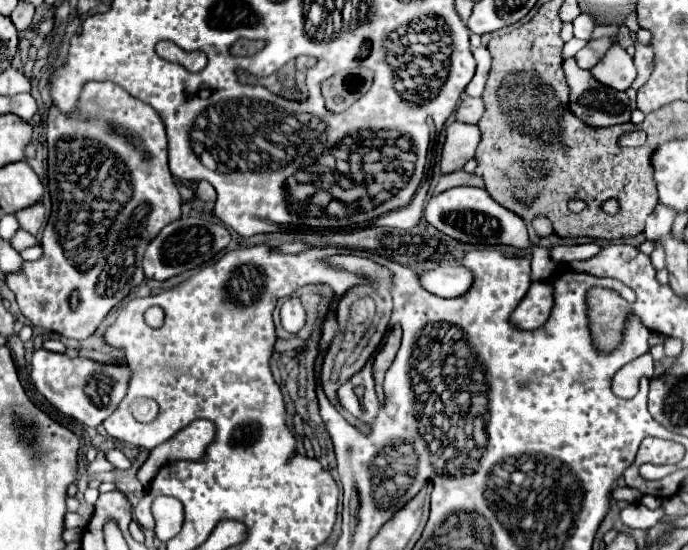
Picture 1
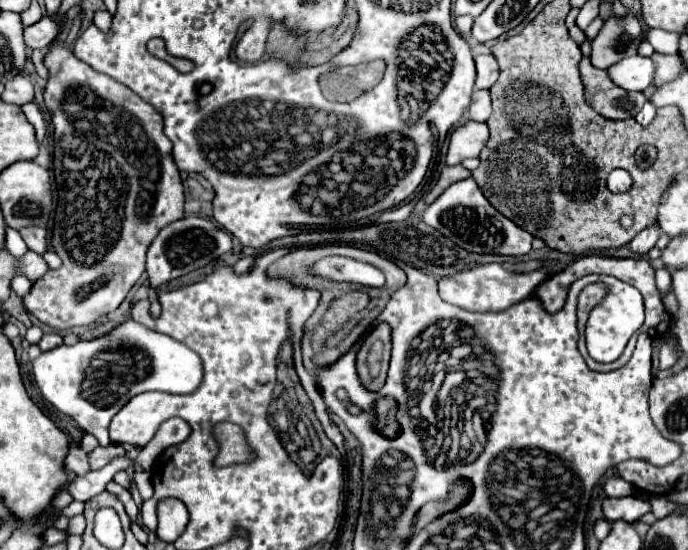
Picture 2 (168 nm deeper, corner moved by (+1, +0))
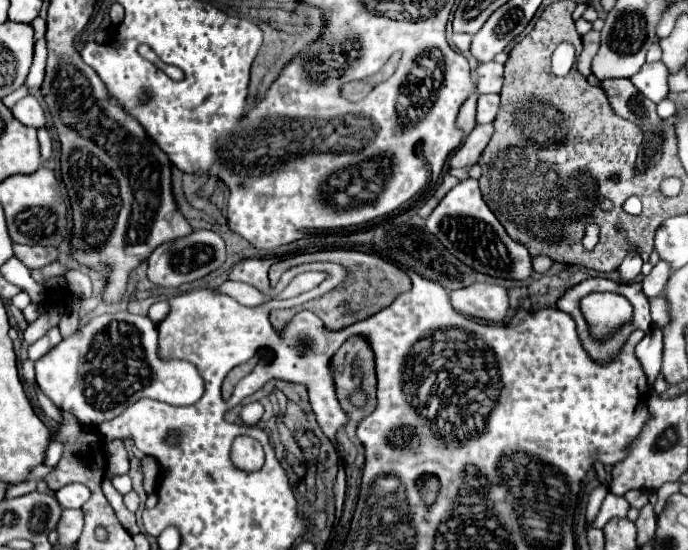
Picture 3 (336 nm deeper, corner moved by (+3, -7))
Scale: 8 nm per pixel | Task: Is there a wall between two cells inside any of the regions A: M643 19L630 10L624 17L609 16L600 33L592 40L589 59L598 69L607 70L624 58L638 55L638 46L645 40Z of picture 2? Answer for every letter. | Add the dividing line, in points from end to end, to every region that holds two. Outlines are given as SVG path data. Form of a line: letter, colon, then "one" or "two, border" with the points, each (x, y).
A: one

